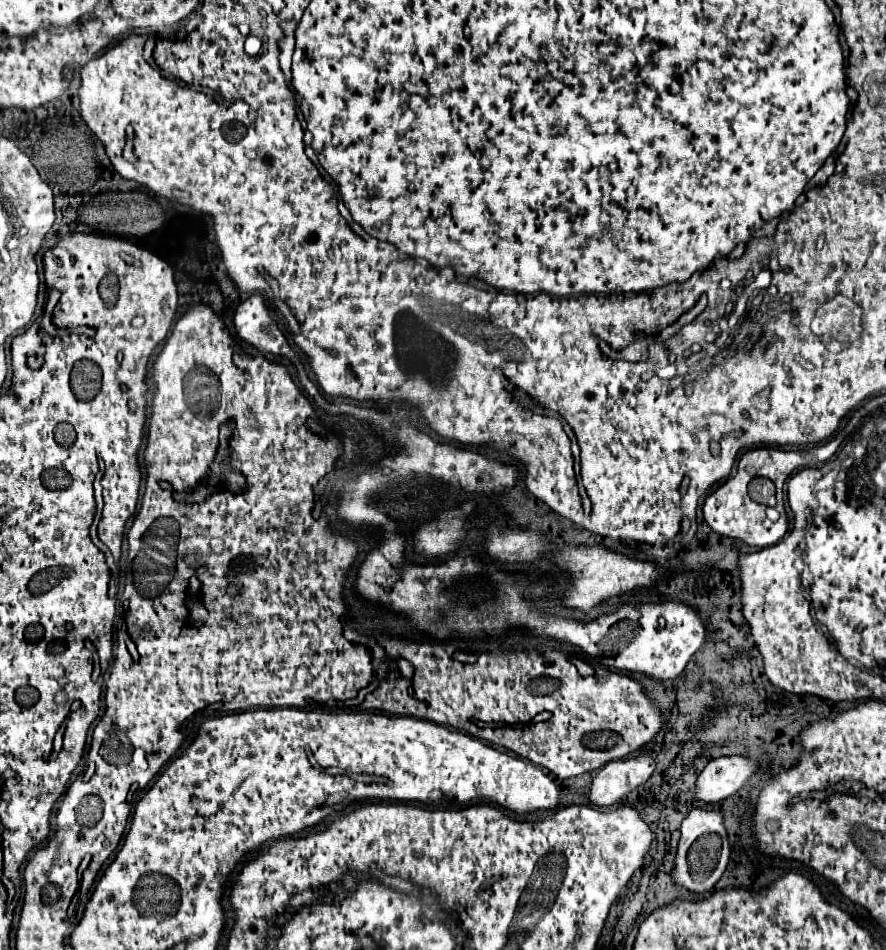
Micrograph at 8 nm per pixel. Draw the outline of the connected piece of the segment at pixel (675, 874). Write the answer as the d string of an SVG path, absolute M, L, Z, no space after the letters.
M693 809L685 821L681 823L681 839L671 871L673 883L685 887L691 893L707 893L715 887L715 883L721 879L727 861L729 861L729 841L727 831L723 827L723 817L719 811L707 811L707 809Z

